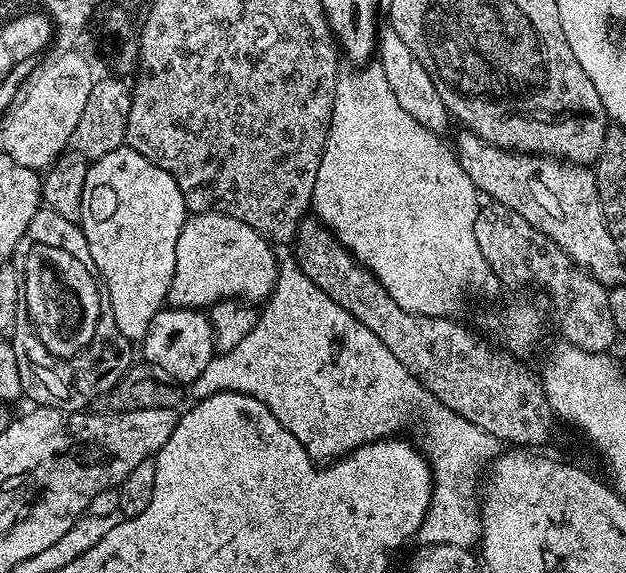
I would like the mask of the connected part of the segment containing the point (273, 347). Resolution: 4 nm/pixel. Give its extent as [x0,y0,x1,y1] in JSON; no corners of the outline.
[191,248,498,549]

